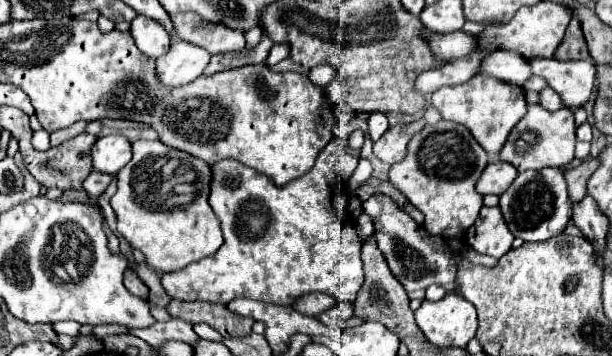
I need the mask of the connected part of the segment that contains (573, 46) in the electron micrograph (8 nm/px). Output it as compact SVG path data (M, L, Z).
M572 18L572 22L568 24L566 36L556 50L556 58L558 60L590 60L586 40L582 36L582 28L578 26L578 18Z

